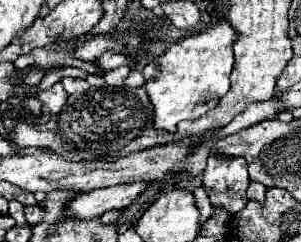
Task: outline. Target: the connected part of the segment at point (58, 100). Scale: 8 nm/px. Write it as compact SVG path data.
M61 83L53 85L51 89L45 89L45 91L37 93L37 97L43 101L43 115L45 115L45 117L39 119L39 123L45 123L51 115L59 113L61 107L65 105L65 101L67 101L67 93L65 93Z

